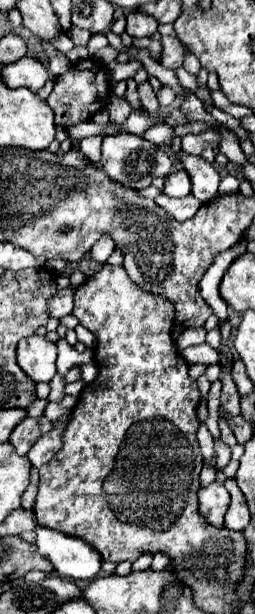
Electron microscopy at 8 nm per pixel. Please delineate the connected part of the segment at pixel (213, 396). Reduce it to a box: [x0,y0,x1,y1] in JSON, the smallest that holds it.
[206,380,222,441]

